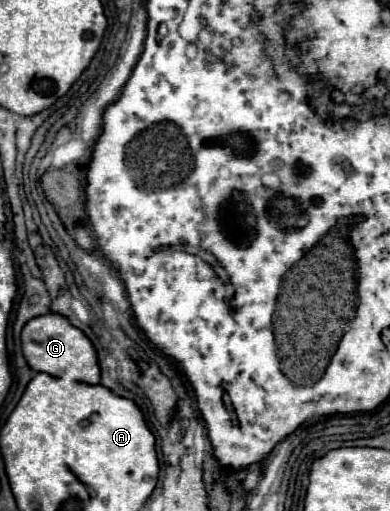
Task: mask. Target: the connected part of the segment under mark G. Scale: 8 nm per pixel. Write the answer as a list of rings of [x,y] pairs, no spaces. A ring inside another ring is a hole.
[[[45,314],[27,322],[21,332],[21,346],[27,364],[35,372],[45,372],[55,378],[71,378],[85,384],[99,384],[99,364],[93,344],[79,328],[71,326],[65,316]]]

